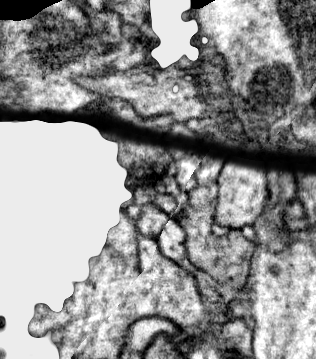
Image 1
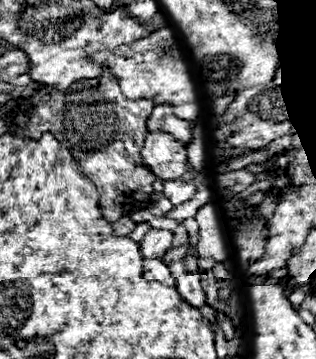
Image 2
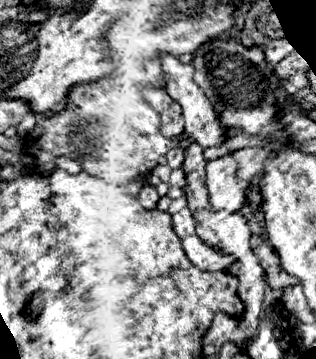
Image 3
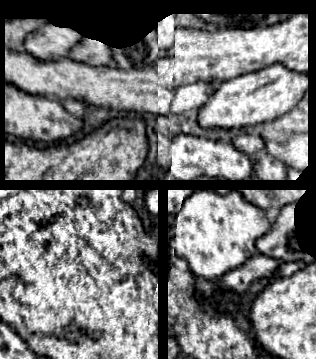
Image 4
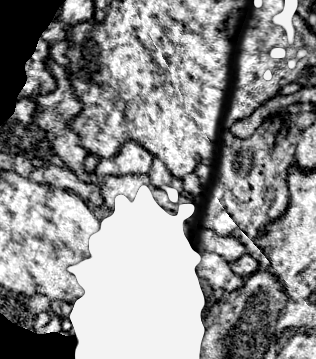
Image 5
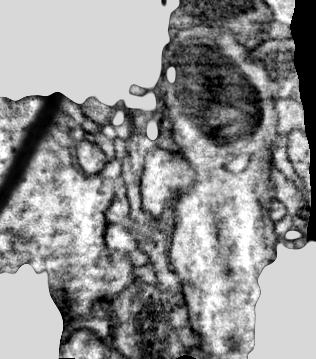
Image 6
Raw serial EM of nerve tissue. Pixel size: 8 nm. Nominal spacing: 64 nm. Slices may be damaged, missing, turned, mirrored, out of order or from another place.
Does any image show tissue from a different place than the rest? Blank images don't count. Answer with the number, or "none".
4

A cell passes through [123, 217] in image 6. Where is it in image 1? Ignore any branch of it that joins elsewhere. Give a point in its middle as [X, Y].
[151, 223]

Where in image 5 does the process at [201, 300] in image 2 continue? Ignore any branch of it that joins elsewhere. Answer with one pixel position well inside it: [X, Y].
[130, 157]

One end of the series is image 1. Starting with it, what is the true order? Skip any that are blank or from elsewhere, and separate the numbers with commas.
1, 2, 3, 5, 6

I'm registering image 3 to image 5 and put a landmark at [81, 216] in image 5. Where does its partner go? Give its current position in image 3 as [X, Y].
[273, 224]

